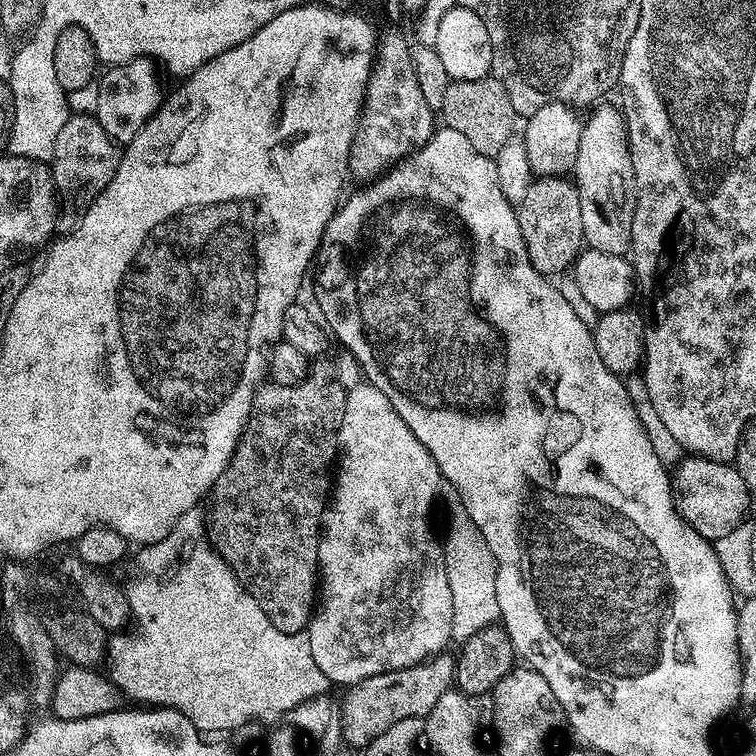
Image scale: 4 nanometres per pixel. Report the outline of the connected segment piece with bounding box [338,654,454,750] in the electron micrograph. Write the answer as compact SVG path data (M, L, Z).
M448 654L434 656L431 660L416 664L412 668L374 674L370 678L359 680L357 684L351 685L345 691L348 693L344 696L344 705L340 704L338 708L338 728L340 724L341 730L344 731L345 741L343 743L349 748L363 750L374 742L374 738L378 738L380 734L386 734L386 730L390 730L390 726L394 726L394 722L402 722L402 718L411 716L421 718L427 716L429 710L434 706L434 702L438 702L440 695L449 691L453 680L454 660L451 655L448 657Z

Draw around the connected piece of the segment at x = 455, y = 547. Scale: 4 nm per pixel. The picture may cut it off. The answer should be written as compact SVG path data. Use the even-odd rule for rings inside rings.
M462 506L456 508L456 529L453 530L452 537L446 540L444 561L450 578L450 594L454 598L452 639L463 642L497 623L500 620L500 607L496 559L490 546L486 546L486 538L482 538L482 530L474 526L474 522Z

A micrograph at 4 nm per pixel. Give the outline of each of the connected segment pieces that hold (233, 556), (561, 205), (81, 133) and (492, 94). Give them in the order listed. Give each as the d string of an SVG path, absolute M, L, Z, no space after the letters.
M320 364L311 369L304 381L300 384L273 384L261 387L256 393L256 401L252 403L252 413L248 419L248 425L244 427L244 432L240 435L238 446L226 466L226 470L218 478L214 487L214 496L216 502L214 508L219 513L219 518L223 521L223 540L225 556L228 556L232 563L239 568L241 575L245 575L250 581L250 586L263 599L265 603L262 608L268 615L272 624L286 633L303 633L307 629L314 611L314 605L318 600L318 546L320 545L320 534L322 531L322 517L326 512L326 501L330 496L330 472L328 476L328 467L333 467L334 461L338 456L338 433L340 423L344 417L344 407L348 397L348 388L340 385L336 381L336 376L327 368Z
M547 176L533 179L526 198L518 205L520 229L526 242L526 254L541 276L559 277L573 267L585 247L582 230L582 206L575 183L568 178Z
M72 114L58 131L50 163L56 191L72 204L87 206L98 198L100 191L116 177L122 152L111 140L99 120L92 114Z
M495 75L483 76L480 80L453 80L446 90L446 98L442 98L442 106L438 110L442 117L452 115L451 123L461 130L480 128L478 134L472 136L472 145L478 154L495 158L498 150L513 139L518 114L510 102L510 94L506 94L506 86L496 79Z

